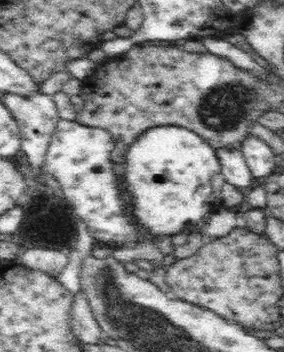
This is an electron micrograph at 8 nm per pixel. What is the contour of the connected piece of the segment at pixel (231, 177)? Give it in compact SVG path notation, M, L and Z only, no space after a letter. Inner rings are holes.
M218 148L216 150L222 164L222 174L228 184L236 188L252 188L254 186L254 174L242 154L242 150L230 150L230 148Z

